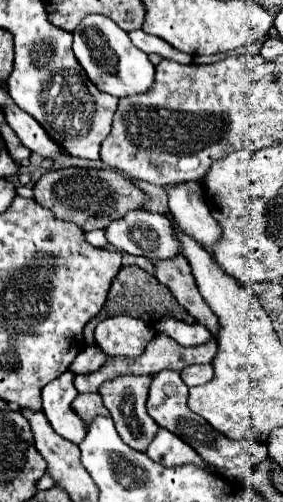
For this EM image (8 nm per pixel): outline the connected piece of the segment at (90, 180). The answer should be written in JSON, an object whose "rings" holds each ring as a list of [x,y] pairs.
{"rings":[[[68,167],[62,171],[44,173],[32,187],[34,201],[50,209],[58,219],[76,223],[82,231],[104,229],[112,219],[120,219],[130,209],[140,209],[144,203],[144,193],[136,189],[120,173],[108,169],[80,169]]]}

